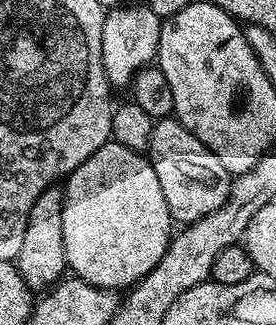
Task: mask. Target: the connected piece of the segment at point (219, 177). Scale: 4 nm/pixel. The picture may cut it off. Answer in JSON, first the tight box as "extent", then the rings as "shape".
{"extent":[147,117,231,225],"shape":[[[176,117],[154,122],[147,158],[155,169],[155,177],[159,177],[159,186],[163,188],[163,197],[167,197],[167,209],[174,224],[188,225],[199,221],[228,201],[231,182],[228,169]]]}

